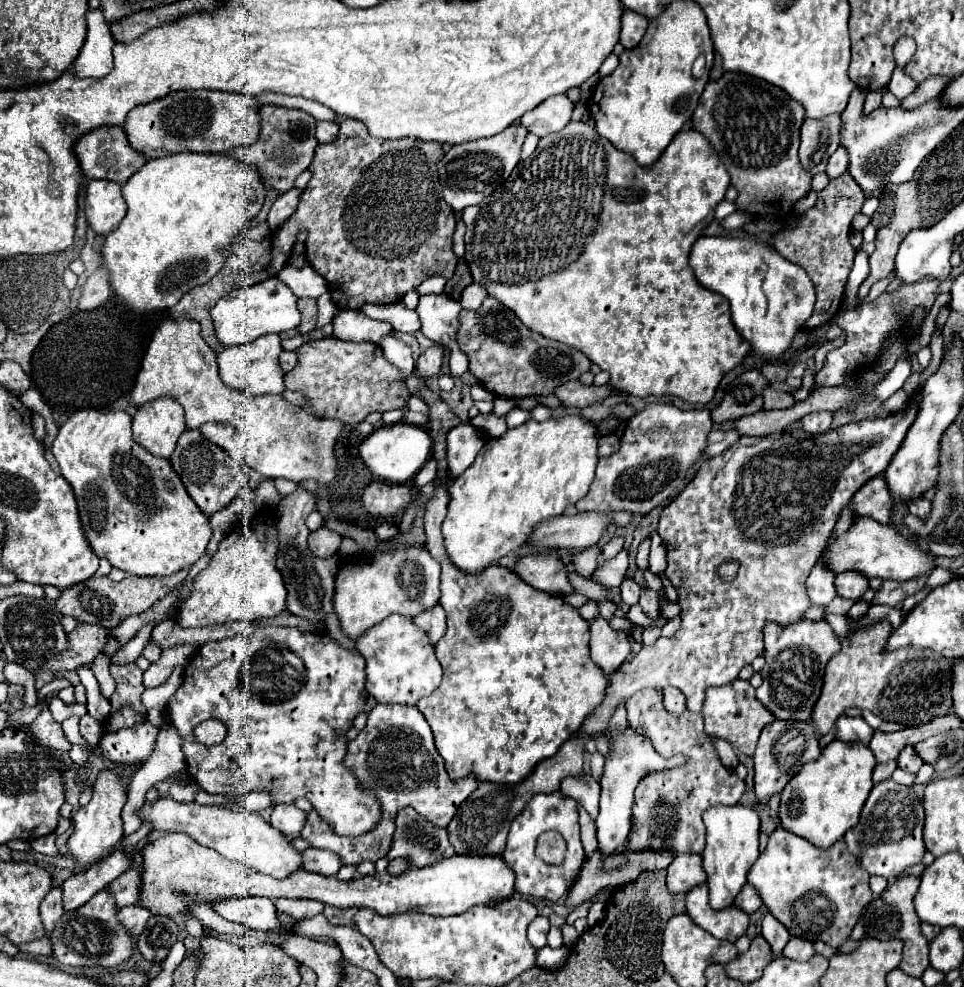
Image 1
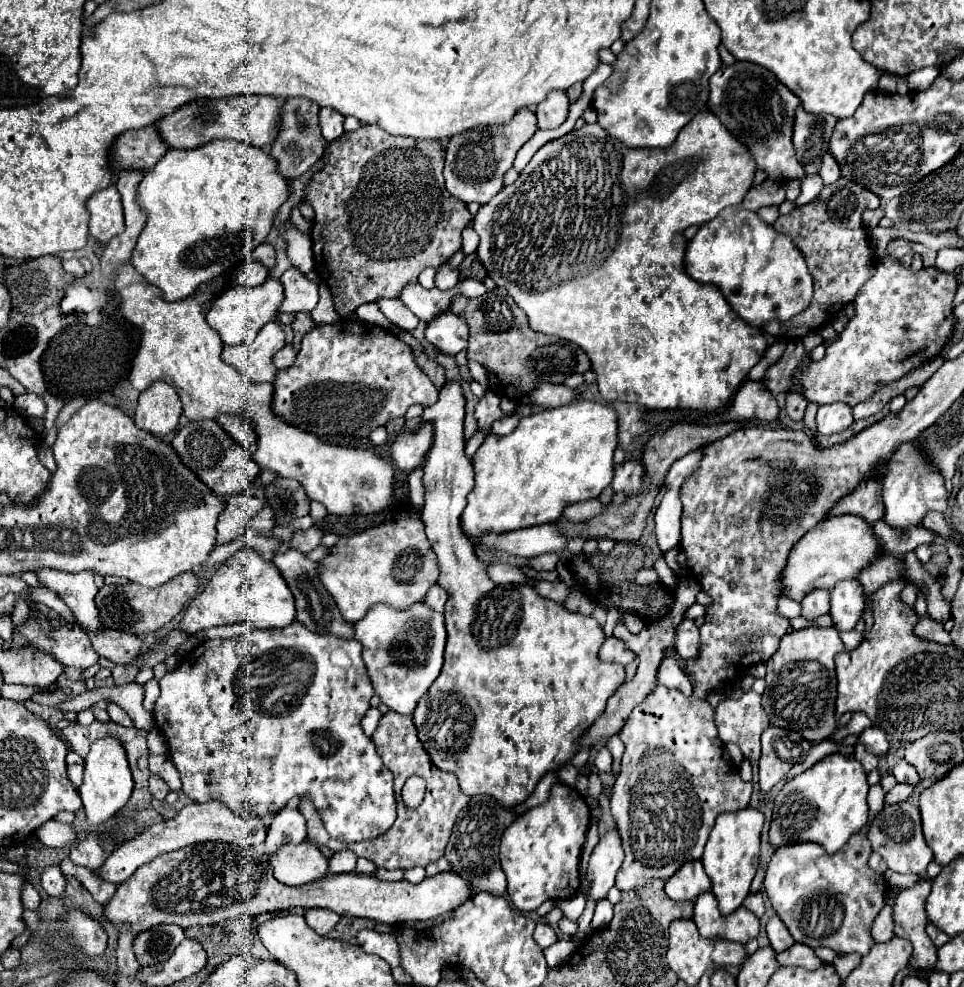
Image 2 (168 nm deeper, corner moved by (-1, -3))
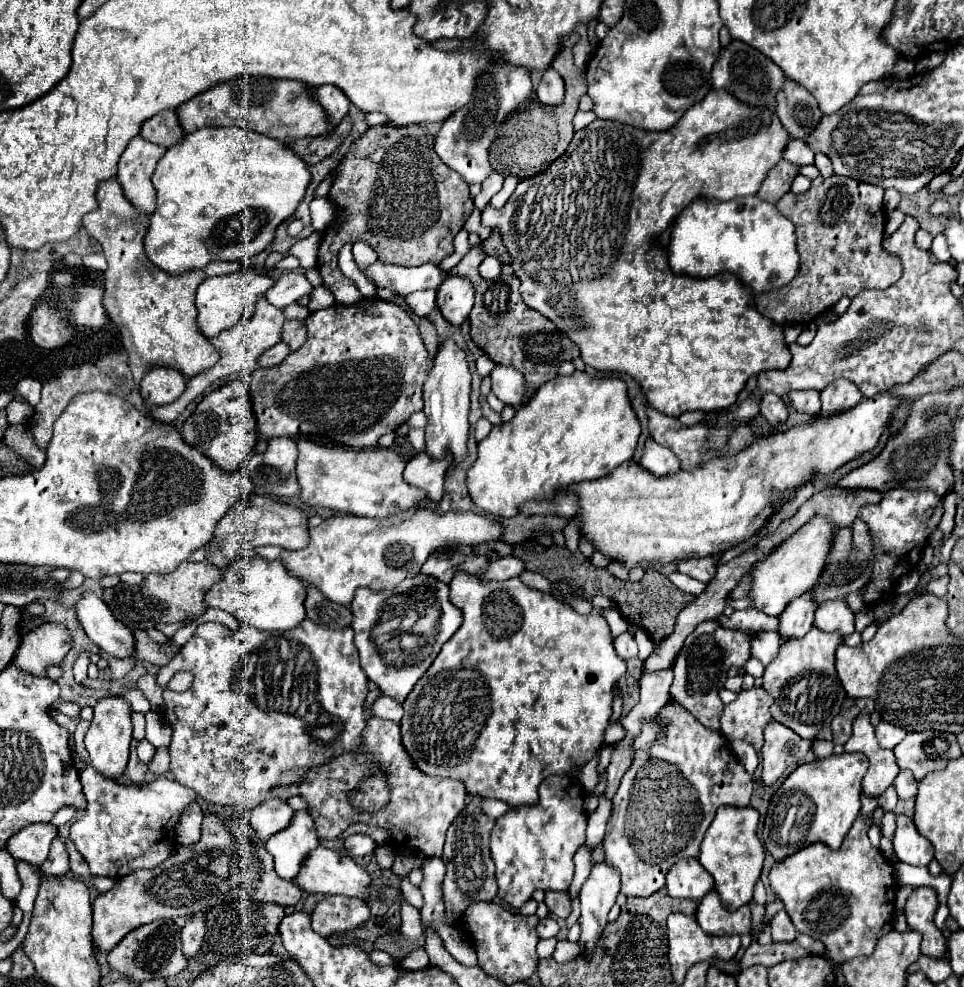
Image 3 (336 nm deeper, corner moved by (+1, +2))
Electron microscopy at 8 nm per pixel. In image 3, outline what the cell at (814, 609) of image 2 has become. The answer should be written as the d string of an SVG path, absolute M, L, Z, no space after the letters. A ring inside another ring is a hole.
M810 592L798 596L788 604L788 608L778 616L782 638L802 638L814 628L814 612L818 602Z

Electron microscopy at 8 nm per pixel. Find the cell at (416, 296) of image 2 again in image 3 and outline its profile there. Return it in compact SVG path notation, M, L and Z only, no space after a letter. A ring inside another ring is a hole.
M380 260L364 272L378 288L388 288L400 296L418 292L418 290L434 290L442 284L440 268L434 264L422 264L416 268L408 266L392 266L382 264Z

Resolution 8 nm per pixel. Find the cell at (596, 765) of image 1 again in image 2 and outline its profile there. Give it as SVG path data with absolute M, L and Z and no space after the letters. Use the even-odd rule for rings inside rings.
M592 773L589 776L588 788L586 794L592 798L598 799L603 790L603 783L597 773Z

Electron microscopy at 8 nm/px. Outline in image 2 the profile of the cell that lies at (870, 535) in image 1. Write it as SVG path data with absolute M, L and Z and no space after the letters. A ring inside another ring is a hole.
M852 515L828 517L792 547L782 573L782 597L802 601L802 597L814 589L832 589L842 579L854 579L878 555L880 545L864 519Z

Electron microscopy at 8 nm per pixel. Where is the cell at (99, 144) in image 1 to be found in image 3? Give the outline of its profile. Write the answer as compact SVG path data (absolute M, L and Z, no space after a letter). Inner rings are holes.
M166 110L156 114L154 118L146 120L140 128L140 136L152 144L162 148L170 148L184 138L184 132L178 124L178 116L174 110Z

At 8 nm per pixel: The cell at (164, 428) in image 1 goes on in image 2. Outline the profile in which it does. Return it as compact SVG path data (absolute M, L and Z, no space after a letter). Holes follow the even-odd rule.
M154 381L140 393L136 407L136 425L148 433L162 437L178 427L182 413L182 401L172 385L166 381Z

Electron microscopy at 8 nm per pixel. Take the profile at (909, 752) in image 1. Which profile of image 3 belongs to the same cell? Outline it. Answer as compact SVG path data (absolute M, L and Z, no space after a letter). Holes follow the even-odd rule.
M900 770L894 778L894 788L898 792L898 798L912 798L918 792L918 782L914 780L910 770Z

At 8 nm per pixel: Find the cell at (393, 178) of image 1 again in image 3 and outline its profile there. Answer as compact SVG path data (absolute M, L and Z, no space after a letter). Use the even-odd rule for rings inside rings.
M380 124L368 128L344 154L340 164L330 172L332 186L328 192L330 202L338 208L338 218L326 226L320 250L318 264L324 286L334 294L338 306L352 306L360 302L358 288L352 288L352 282L342 276L338 268L338 252L348 242L364 242L376 254L380 254L380 262L384 264L400 264L400 266L420 266L420 264L440 264L442 258L454 252L452 240L462 230L466 218L474 210L474 202L470 200L468 186L458 180L456 172L450 172L446 164L442 164L440 156L434 150L434 136L420 124L414 126L390 126Z

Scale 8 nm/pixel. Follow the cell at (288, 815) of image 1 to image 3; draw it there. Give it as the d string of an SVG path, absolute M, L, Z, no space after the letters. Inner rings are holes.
M306 810L294 812L290 824L266 840L266 850L274 856L274 870L284 880L294 880L304 856L318 846L314 822Z

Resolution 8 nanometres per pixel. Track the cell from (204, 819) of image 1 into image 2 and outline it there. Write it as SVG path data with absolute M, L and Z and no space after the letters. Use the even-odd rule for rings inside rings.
M310 841L300 845L282 845L280 851L268 859L274 869L274 877L290 887L300 887L330 875L328 857L324 857L320 847Z

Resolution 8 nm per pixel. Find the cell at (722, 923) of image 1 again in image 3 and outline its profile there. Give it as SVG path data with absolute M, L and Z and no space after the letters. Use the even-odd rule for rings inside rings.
M716 890L706 894L696 910L696 920L706 934L730 936L730 934L748 934L750 932L750 908L742 906L734 912L726 912L720 904Z

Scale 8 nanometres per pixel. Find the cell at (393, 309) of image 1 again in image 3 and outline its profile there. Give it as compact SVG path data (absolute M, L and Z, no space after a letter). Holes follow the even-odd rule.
M422 290L422 292L414 292L414 294L406 296L404 302L412 314L424 318L434 308L434 296L436 296L436 290Z

